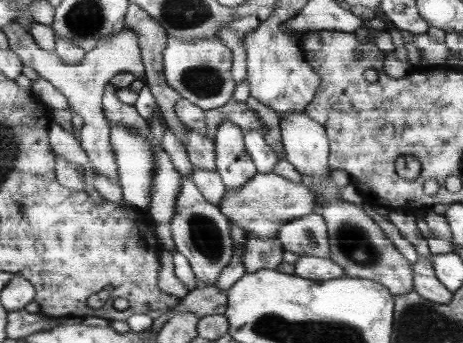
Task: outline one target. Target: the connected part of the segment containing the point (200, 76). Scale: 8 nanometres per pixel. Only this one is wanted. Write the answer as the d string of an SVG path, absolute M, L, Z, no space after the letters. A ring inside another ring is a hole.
M171 37L164 57L167 82L192 103L211 111L225 106L232 98L237 86L231 72L233 51L220 38L188 41Z

